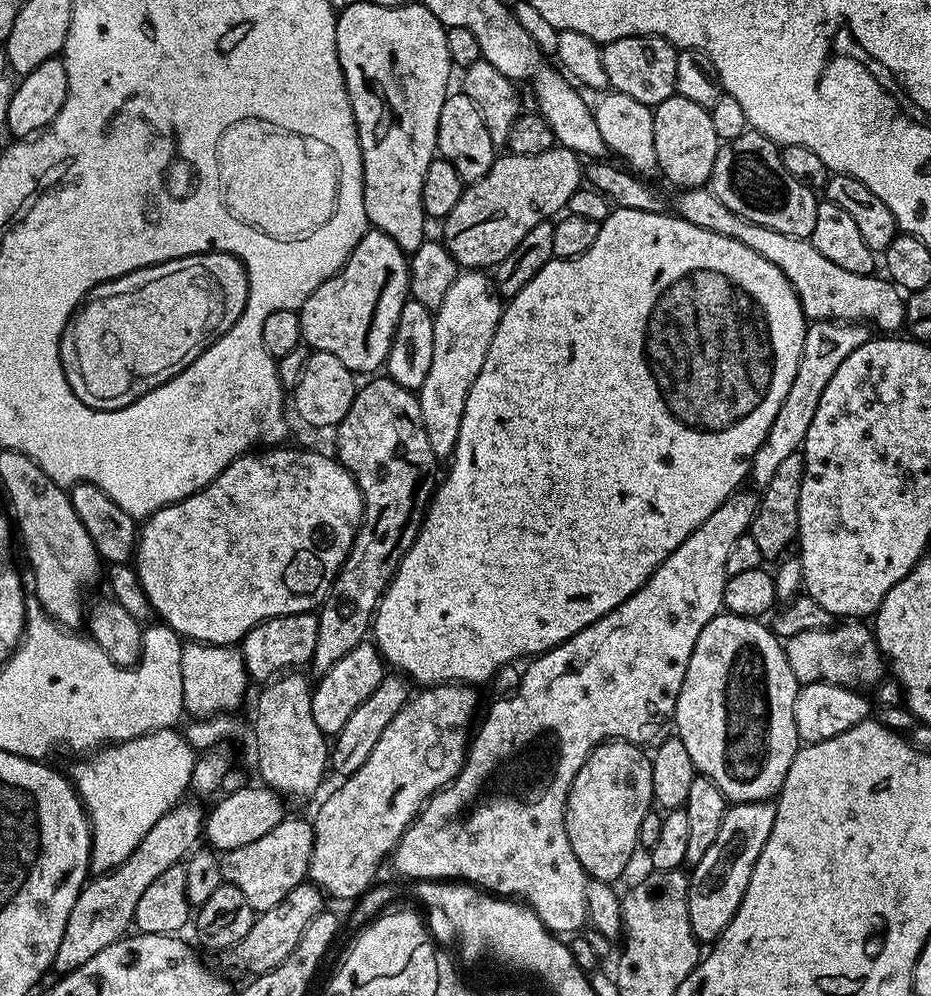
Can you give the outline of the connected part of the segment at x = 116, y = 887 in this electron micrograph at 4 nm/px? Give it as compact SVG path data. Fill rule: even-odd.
M176 803L166 814L162 814L162 818L158 818L158 822L150 826L146 838L142 838L142 842L134 846L134 854L126 857L118 867L93 875L80 889L70 910L70 918L66 918L62 942L58 942L54 965L57 973L63 974L81 968L86 962L90 962L90 958L94 958L94 954L98 954L98 950L106 950L106 946L121 939L133 927L138 898L142 898L150 882L154 882L154 878L159 878L165 870L170 870L170 866L181 863L199 845L196 843L201 843L206 808L200 804L186 803Z

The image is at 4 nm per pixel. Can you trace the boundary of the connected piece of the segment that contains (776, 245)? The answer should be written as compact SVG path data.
M707 187L690 188L681 191L679 195L676 204L674 200L674 212L681 220L688 220L694 226L702 226L714 234L734 238L738 242L742 242L742 246L750 246L750 250L754 250L758 254L762 254L762 258L774 262L774 266L778 266L778 270L782 270L782 274L786 274L786 278L792 284L792 289L798 294L802 310L809 321L847 320L849 322L867 322L873 329L881 328L884 331L881 333L884 334L896 334L899 333L896 332L899 328L903 329L905 327L904 300L900 298L892 300L894 285L891 280L887 278L879 280L879 275L876 274L859 276L858 274L844 272L842 266L834 266L834 262L830 262L830 258L822 258L822 254L818 254L818 250L808 240L800 240L797 236L791 236L790 234L778 234L778 230L758 226L758 222L750 222L746 218L734 214L734 210L730 210L730 206L718 202L718 198Z

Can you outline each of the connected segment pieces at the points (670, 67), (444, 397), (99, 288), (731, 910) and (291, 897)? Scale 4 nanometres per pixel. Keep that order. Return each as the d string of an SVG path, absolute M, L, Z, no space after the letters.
M627 36L603 45L603 49L602 62L606 66L606 78L608 79L608 88L611 91L630 94L630 98L638 98L638 102L649 106L661 104L666 98L670 98L676 92L674 70L678 66L676 61L678 49L675 44L665 40L663 36Z
M464 270L457 274L454 286L446 290L442 306L435 308L432 317L434 359L430 361L430 371L418 395L422 426L430 441L430 450L434 450L438 458L451 457L458 440L458 426L462 424L462 410L466 410L466 394L470 394L470 386L474 386L482 362L486 362L486 350L490 350L494 330L498 330L502 300L493 281L484 276L487 275L480 270Z
M203 252L171 261L167 270L139 268L98 284L85 295L60 336L60 361L70 390L86 406L99 412L125 408L186 370L242 314L248 297L243 262L225 252Z
M772 800L732 804L725 810L718 838L714 838L702 862L694 865L688 876L688 913L697 941L714 942L730 926L746 894L746 886L750 886L750 874L754 874L758 854L762 854L766 838L774 830L775 817L776 805Z
M311 882L294 886L294 890L290 890L290 894L286 894L286 898L282 898L276 908L270 909L267 914L257 915L254 926L250 926L250 934L246 934L246 938L221 955L224 956L220 960L221 966L228 972L252 972L248 974L257 977L286 962L290 950L300 941L306 926L310 926L312 919L322 911L320 896L321 889Z

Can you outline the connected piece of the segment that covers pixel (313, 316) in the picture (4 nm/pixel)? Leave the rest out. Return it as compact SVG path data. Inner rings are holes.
M375 230L365 232L358 246L354 246L347 264L326 282L322 282L318 290L311 292L304 305L298 309L303 343L317 352L334 354L334 358L339 358L342 366L346 366L354 374L379 373L388 358L394 330L398 326L398 314L402 314L402 306L410 298L408 261L409 257L396 245L394 238Z

